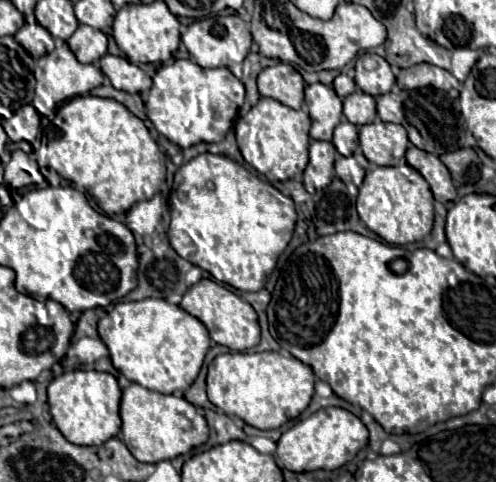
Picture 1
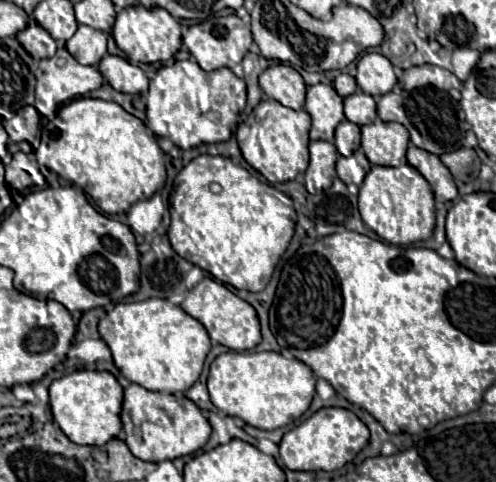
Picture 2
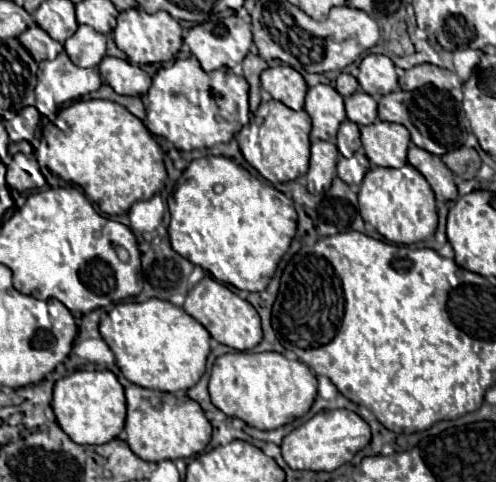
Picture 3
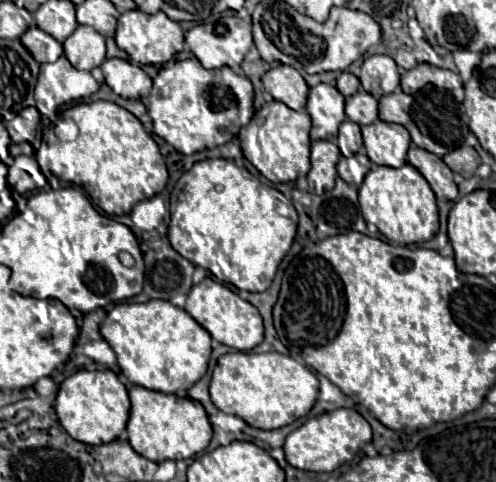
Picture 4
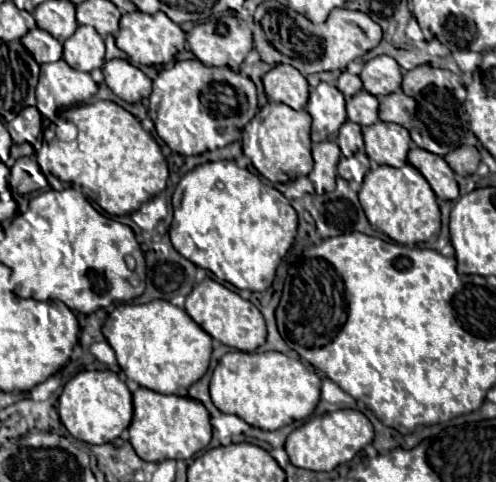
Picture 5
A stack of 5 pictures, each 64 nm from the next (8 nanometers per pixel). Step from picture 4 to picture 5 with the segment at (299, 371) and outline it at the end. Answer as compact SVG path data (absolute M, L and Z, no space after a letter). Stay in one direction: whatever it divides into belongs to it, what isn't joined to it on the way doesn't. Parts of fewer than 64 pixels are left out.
M232 350L224 354L218 366L214 368L212 382L210 382L210 396L212 396L214 406L220 412L236 414L242 420L246 420L250 426L260 428L260 430L278 430L290 422L304 420L314 412L320 400L320 376L310 372L300 360L294 360L282 352L260 352L258 354L258 352Z

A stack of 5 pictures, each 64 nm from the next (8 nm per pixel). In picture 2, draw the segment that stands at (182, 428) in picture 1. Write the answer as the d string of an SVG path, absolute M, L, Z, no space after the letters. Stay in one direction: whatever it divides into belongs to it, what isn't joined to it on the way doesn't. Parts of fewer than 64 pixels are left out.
M130 384L124 390L120 418L126 432L124 442L128 444L130 452L144 462L162 462L194 454L208 442L210 436L210 424L206 416L186 396L152 392L138 384Z

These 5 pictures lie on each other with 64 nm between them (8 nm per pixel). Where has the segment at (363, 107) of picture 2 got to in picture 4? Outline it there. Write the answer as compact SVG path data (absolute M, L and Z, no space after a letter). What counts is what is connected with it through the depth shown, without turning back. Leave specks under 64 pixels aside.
M360 90L346 98L346 116L356 124L372 124L378 118L378 102L372 94Z

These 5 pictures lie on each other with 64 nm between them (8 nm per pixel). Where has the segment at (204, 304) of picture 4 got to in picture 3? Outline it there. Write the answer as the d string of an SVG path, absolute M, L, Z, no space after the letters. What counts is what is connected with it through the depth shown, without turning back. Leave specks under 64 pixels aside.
M206 276L202 278L188 294L186 294L186 302L184 302L184 310L196 318L208 332L210 336L220 342L226 344L234 350L252 350L260 340L262 340L262 328L260 328L260 316L258 312L252 308L252 304L248 304L246 300L242 300L238 294L234 294L232 290L228 290L224 284L220 284L218 280Z

